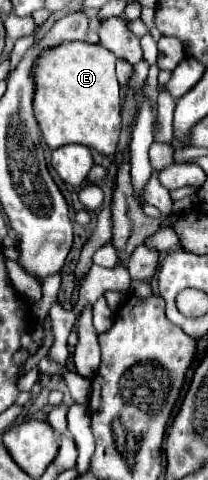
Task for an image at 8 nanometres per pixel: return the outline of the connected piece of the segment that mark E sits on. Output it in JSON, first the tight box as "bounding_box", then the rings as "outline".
{"bounding_box":[33,42,121,156],"outline":[[[63,42],[37,58],[37,66],[33,66],[33,112],[43,140],[51,150],[65,144],[83,144],[105,156],[115,154],[121,132],[121,84],[115,76],[115,60],[117,58],[109,50],[89,42]]]}

